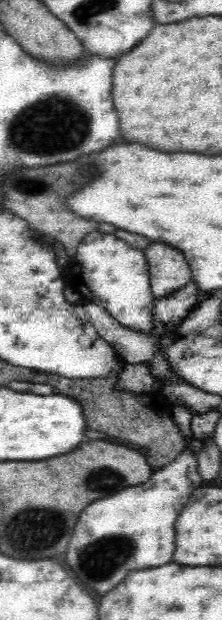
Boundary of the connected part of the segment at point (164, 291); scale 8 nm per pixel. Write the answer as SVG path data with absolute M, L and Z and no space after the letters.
M151 243L145 249L149 263L149 283L155 299L163 299L183 289L191 279L191 267L185 255L169 245Z

